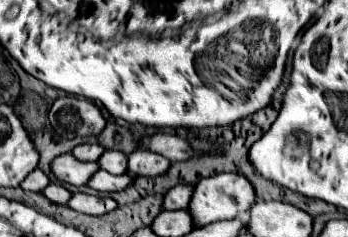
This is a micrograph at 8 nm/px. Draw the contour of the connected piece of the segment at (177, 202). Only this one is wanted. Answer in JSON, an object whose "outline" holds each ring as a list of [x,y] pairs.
{"outline":[[[177,185],[171,191],[165,193],[165,201],[163,201],[163,209],[185,209],[191,203],[195,185]]]}

